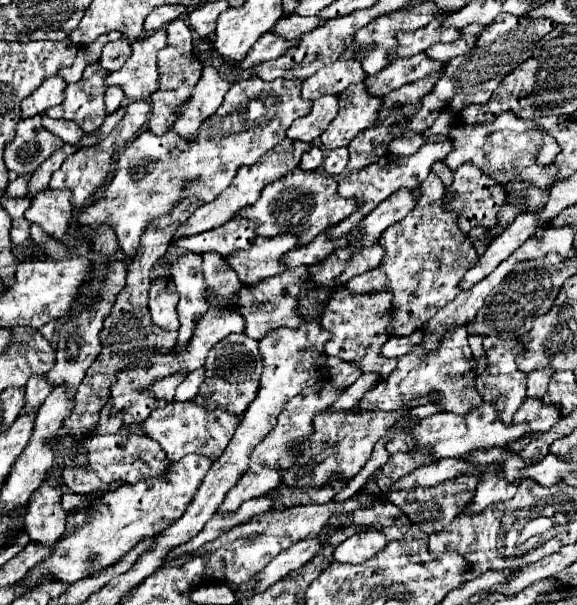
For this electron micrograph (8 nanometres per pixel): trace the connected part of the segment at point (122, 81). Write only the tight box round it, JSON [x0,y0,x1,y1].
[106,29,166,101]

